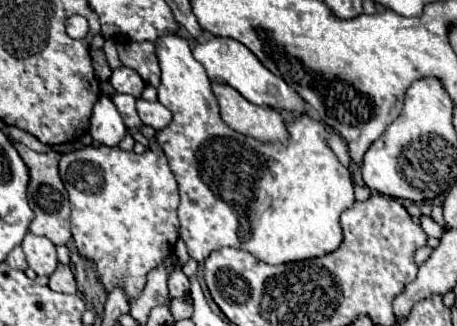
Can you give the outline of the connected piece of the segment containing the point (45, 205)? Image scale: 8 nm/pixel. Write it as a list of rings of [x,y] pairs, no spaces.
[[[16,144],[16,150],[20,152],[20,156],[24,158],[24,162],[30,168],[30,186],[28,186],[28,200],[32,204],[32,210],[36,214],[36,218],[30,224],[30,232],[44,236],[48,240],[52,240],[56,246],[66,244],[72,234],[70,234],[70,202],[68,202],[68,192],[62,184],[62,178],[58,174],[58,160],[60,160],[60,152],[50,150],[50,152],[34,152],[24,144]]]

